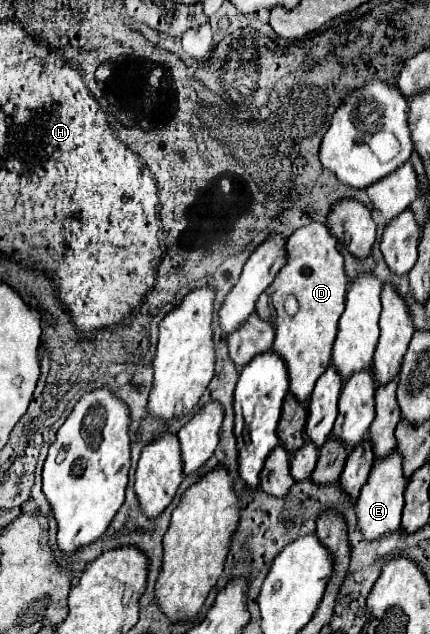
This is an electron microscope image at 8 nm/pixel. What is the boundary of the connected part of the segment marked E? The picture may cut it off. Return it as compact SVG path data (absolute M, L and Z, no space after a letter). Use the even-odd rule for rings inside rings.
M394 448L392 454L384 458L374 460L374 468L368 474L370 478L364 484L364 490L360 490L356 512L358 512L358 526L366 540L376 540L386 532L394 532L400 526L400 516L404 508L404 490L408 480L404 478L402 470L402 454Z

